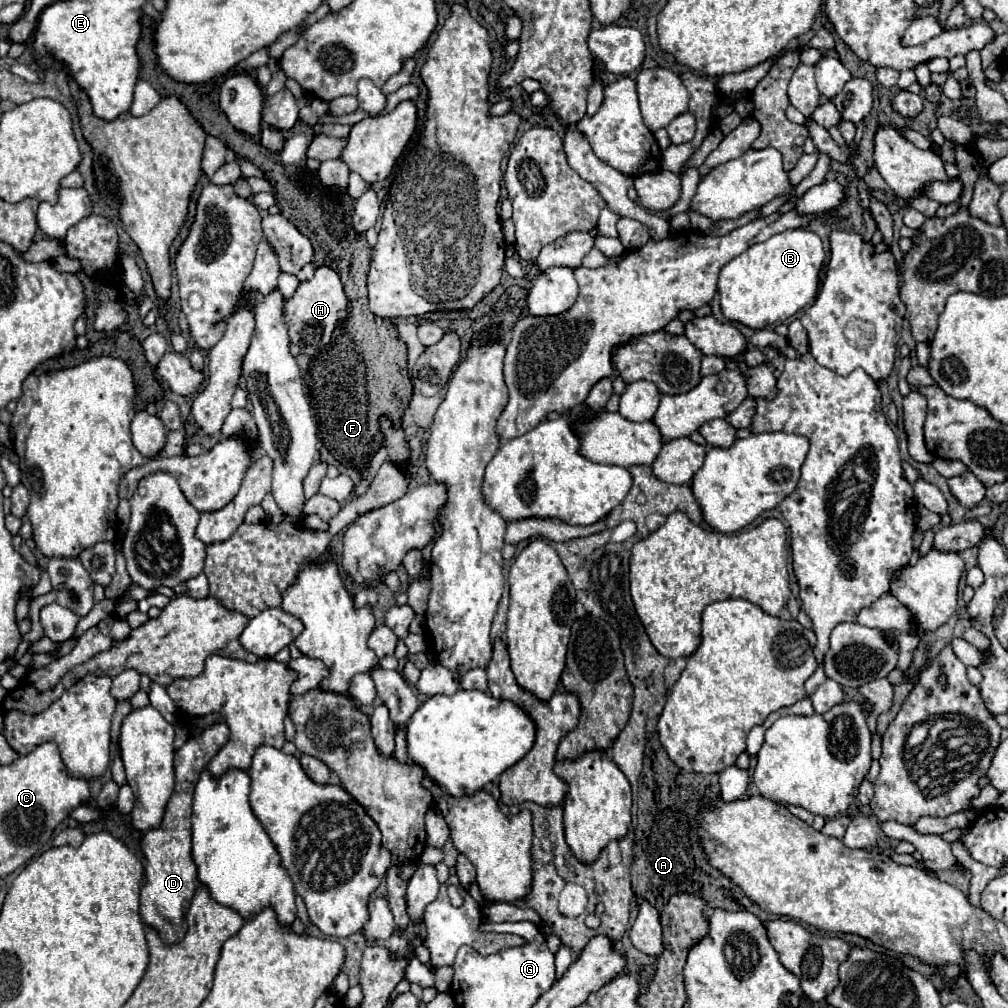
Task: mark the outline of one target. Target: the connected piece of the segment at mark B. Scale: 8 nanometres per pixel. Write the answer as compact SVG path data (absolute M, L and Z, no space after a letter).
M806 228L784 230L766 242L750 246L720 270L718 294L722 314L754 330L784 322L816 298L824 256L822 240Z

